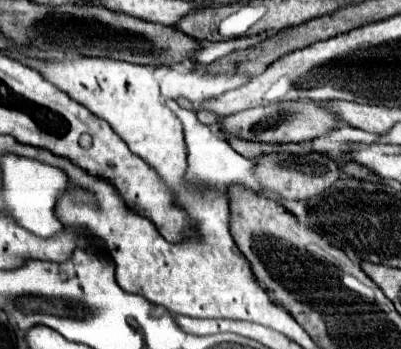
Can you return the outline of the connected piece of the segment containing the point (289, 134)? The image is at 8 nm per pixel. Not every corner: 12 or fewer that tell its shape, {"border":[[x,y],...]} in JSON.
{"border":[[273,102],[219,120],[251,142],[287,144],[337,122],[319,102]]}

